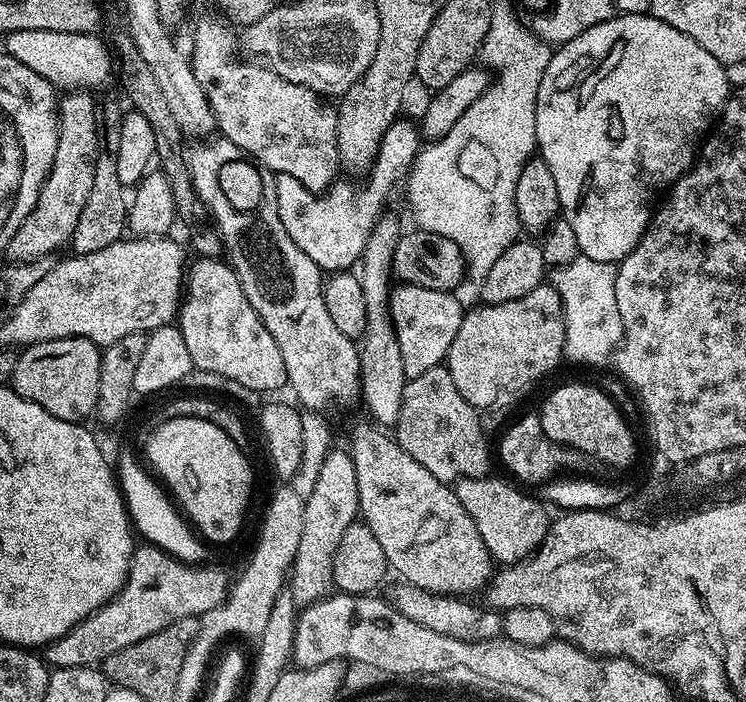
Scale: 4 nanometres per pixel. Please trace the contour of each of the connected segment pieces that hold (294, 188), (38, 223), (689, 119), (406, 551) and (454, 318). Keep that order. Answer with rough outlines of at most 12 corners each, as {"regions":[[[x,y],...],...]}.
{"regions":[[[404,119],[368,181],[327,192],[276,176],[282,226],[323,273],[359,261],[421,150]],[[87,91],[59,97],[58,150],[6,249],[21,264],[72,239],[102,147]],[[651,14],[553,51],[536,147],[616,264],[692,167],[727,67]],[[353,426],[362,523],[401,581],[479,593],[494,561],[455,491]],[[397,283],[388,297],[405,377],[445,363],[465,305]]]}

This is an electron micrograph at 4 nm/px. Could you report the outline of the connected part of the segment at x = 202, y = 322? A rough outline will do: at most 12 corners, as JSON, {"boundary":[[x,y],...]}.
{"boundary":[[196,258],[178,327],[193,365],[258,394],[288,384],[236,271]]}

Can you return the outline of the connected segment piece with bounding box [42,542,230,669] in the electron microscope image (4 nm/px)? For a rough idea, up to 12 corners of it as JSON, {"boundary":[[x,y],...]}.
{"boundary":[[151,543],[109,604],[43,649],[53,669],[103,665],[228,597],[230,576]]}

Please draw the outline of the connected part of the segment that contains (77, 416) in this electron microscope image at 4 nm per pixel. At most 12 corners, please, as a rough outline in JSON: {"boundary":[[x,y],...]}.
{"boundary":[[81,336],[27,345],[10,387],[54,418],[87,421],[101,349]]}

